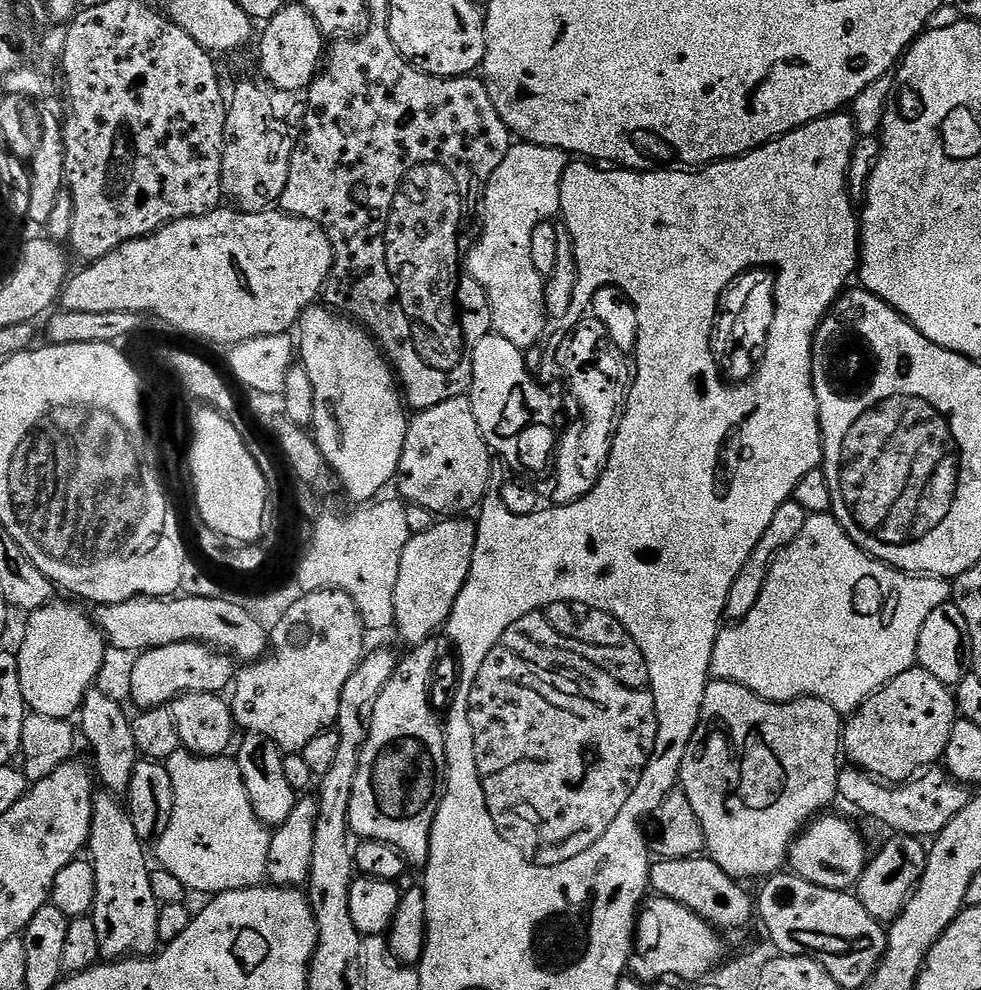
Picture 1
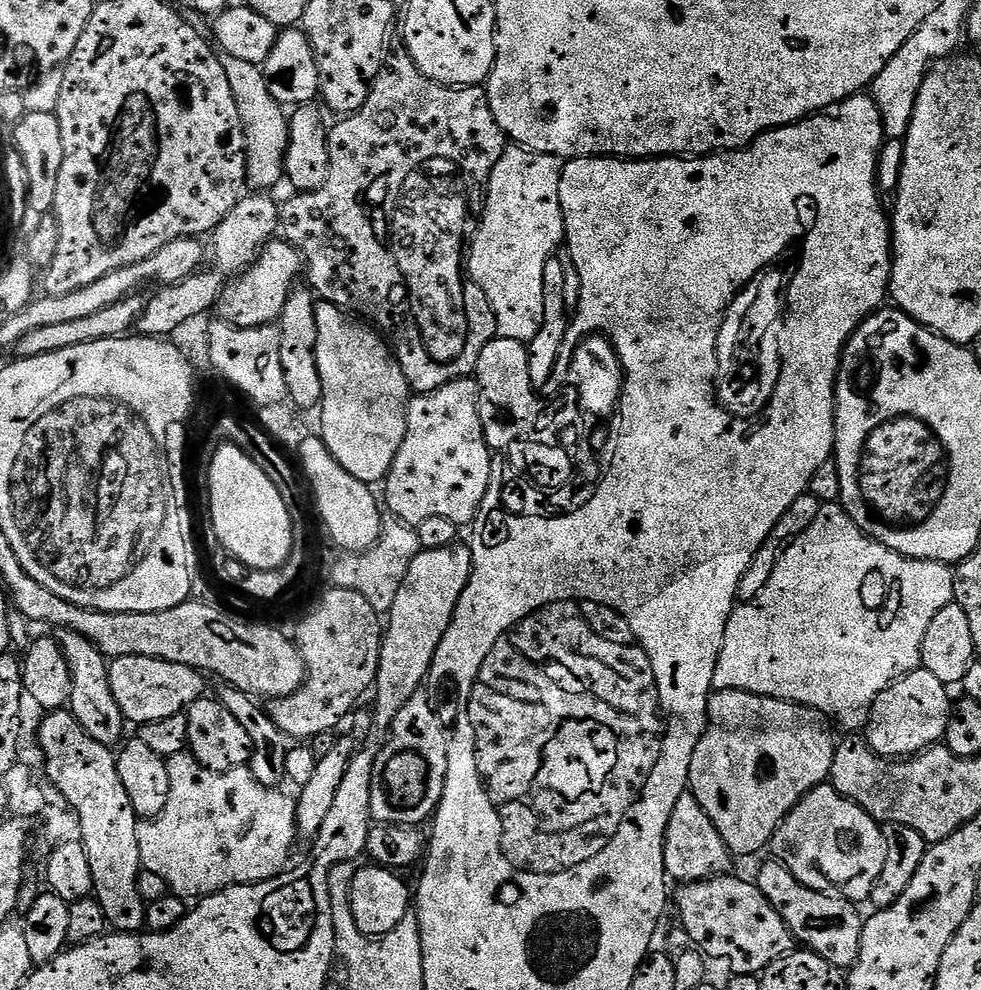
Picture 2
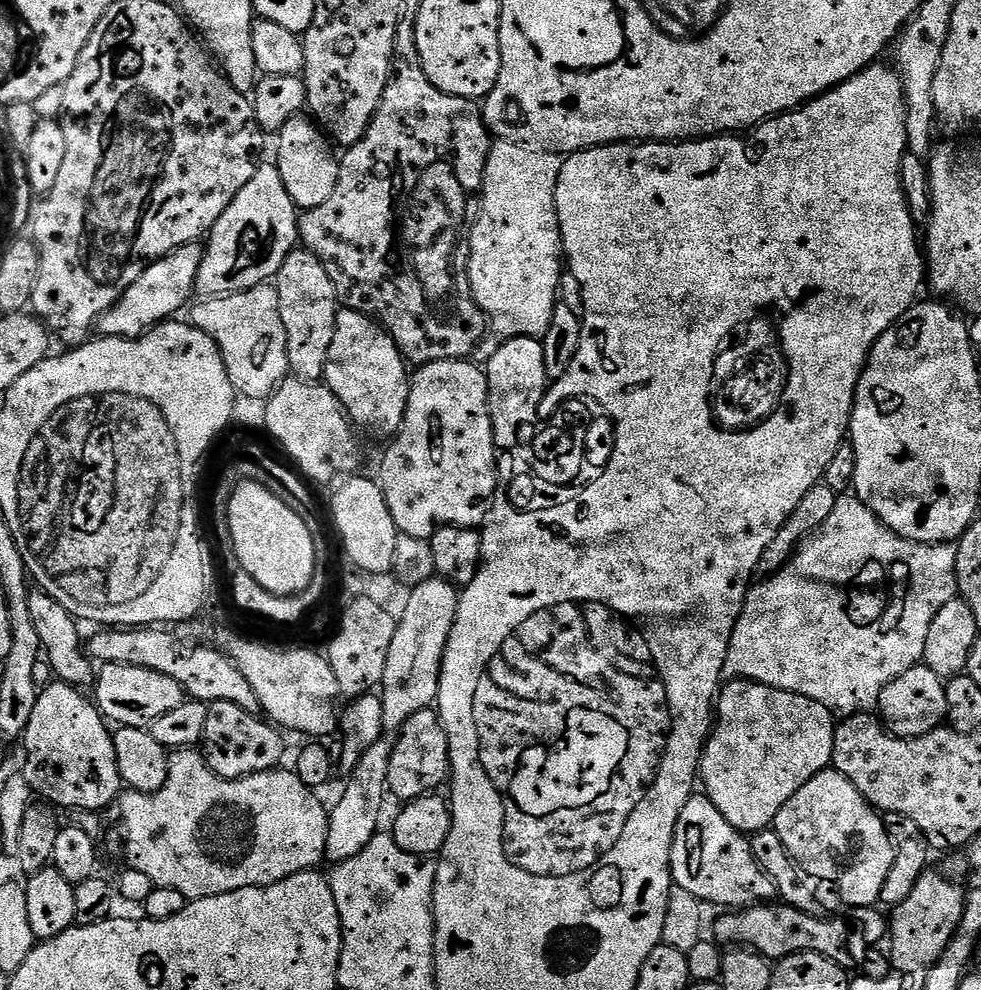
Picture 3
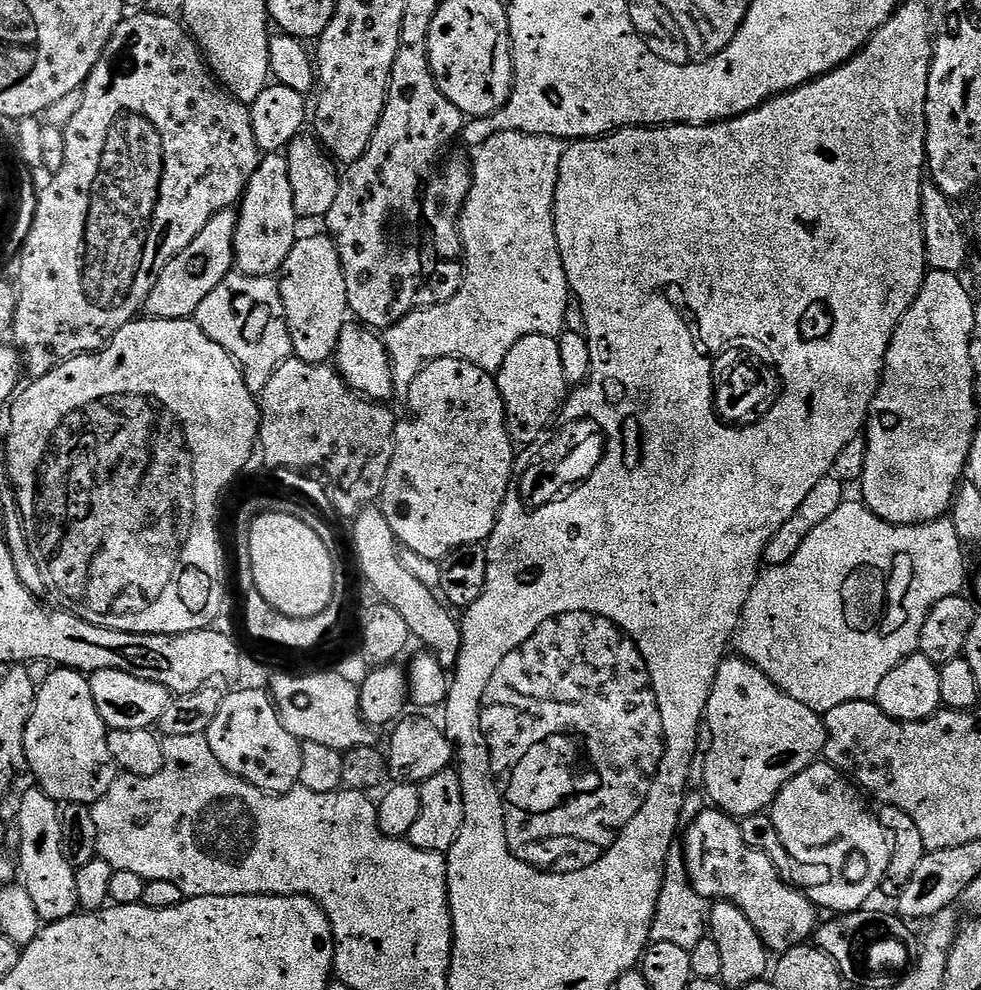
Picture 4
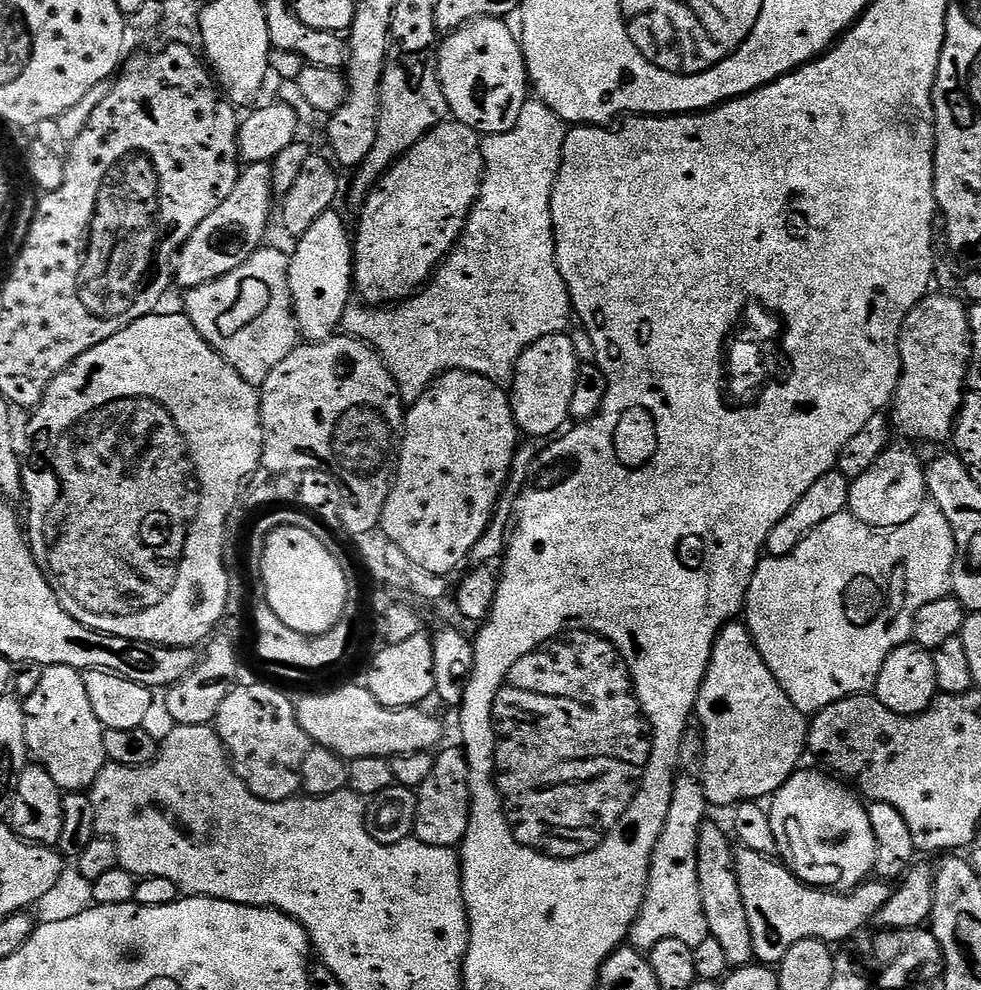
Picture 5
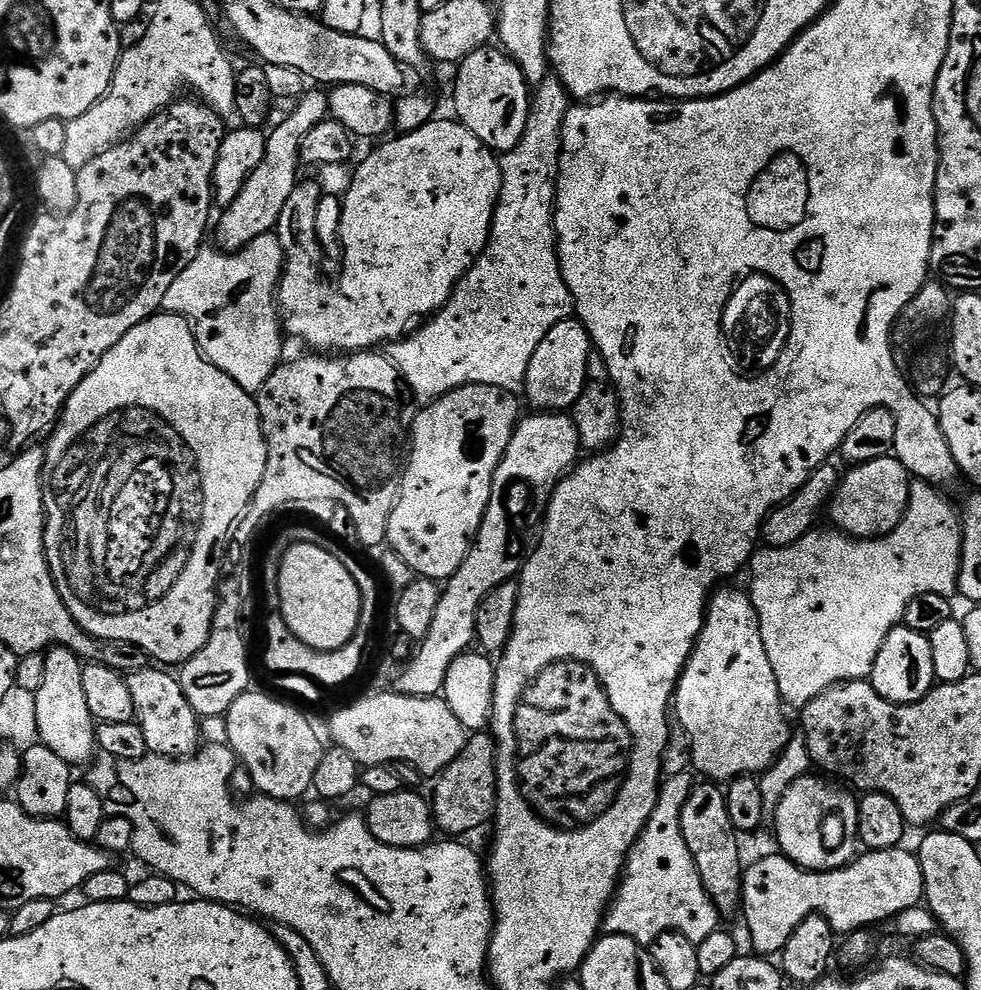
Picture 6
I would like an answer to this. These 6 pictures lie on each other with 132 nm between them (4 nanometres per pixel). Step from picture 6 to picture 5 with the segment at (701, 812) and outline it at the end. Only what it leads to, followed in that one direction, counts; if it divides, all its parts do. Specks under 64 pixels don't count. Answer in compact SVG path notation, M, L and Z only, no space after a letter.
M712 822L703 824L696 843L696 865L708 935L724 947L729 966L743 968L745 964L753 963L756 951L754 938L750 938L750 918L746 918L746 906L742 902L742 894L738 886L736 854L730 836L729 840L727 834L718 825Z

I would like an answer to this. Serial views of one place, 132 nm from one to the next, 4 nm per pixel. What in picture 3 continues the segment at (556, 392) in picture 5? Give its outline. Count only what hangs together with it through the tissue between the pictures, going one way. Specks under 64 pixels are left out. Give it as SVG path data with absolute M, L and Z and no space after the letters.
M535 336L507 340L486 361L486 371L488 373L488 401L490 402L496 447L521 447L520 431L527 424L535 425L537 423L550 387L543 343Z

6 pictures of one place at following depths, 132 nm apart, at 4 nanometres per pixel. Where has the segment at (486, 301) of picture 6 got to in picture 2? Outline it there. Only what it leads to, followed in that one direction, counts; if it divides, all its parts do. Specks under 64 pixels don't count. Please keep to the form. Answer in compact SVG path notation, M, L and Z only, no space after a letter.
M519 146L505 147L502 158L498 158L498 162L494 166L492 172L487 173L488 179L488 201L484 204L484 221L480 224L480 229L476 232L476 237L471 237L470 251L466 256L466 272L470 277L471 283L478 285L486 294L486 298L492 303L492 309L496 315L496 331L505 340L522 340L530 342L538 334L538 330L542 326L542 318L544 317L544 282L543 275L546 274L546 262L551 256L557 255L556 247L565 243L564 239L564 219L562 218L562 202L558 198L558 186L562 178L562 170L564 164L559 156L551 156L550 154L542 154L541 152L531 152L529 148Z

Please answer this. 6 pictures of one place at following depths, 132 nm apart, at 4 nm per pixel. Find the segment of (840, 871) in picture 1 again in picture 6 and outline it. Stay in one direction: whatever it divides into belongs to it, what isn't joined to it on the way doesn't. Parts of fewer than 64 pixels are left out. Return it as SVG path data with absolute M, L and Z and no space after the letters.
M809 774L798 778L798 782L790 785L784 797L779 799L776 840L780 843L779 851L799 868L808 868L812 872L829 872L835 868L845 868L858 855L861 847L858 826L860 806L855 795L852 797L846 789L839 788L844 786L820 776Z

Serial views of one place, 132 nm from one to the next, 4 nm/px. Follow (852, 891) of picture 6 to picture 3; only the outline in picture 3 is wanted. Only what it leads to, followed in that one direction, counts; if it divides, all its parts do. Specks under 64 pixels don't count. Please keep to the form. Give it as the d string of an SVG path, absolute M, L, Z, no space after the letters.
M694 794L678 814L672 843L672 883L690 890L705 905L717 904L720 910L739 910L771 901L777 895L770 877L758 866L752 845L714 806L707 794Z

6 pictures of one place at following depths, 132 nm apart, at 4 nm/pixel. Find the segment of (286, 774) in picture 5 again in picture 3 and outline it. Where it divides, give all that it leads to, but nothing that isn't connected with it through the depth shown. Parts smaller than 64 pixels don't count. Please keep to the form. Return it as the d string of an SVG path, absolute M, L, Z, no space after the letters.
M213 700L208 704L206 714L202 741L204 760L214 774L227 780L241 780L244 776L271 772L284 756L284 740L280 735L282 732L277 725L257 713L242 710L242 706L234 706L234 702Z

